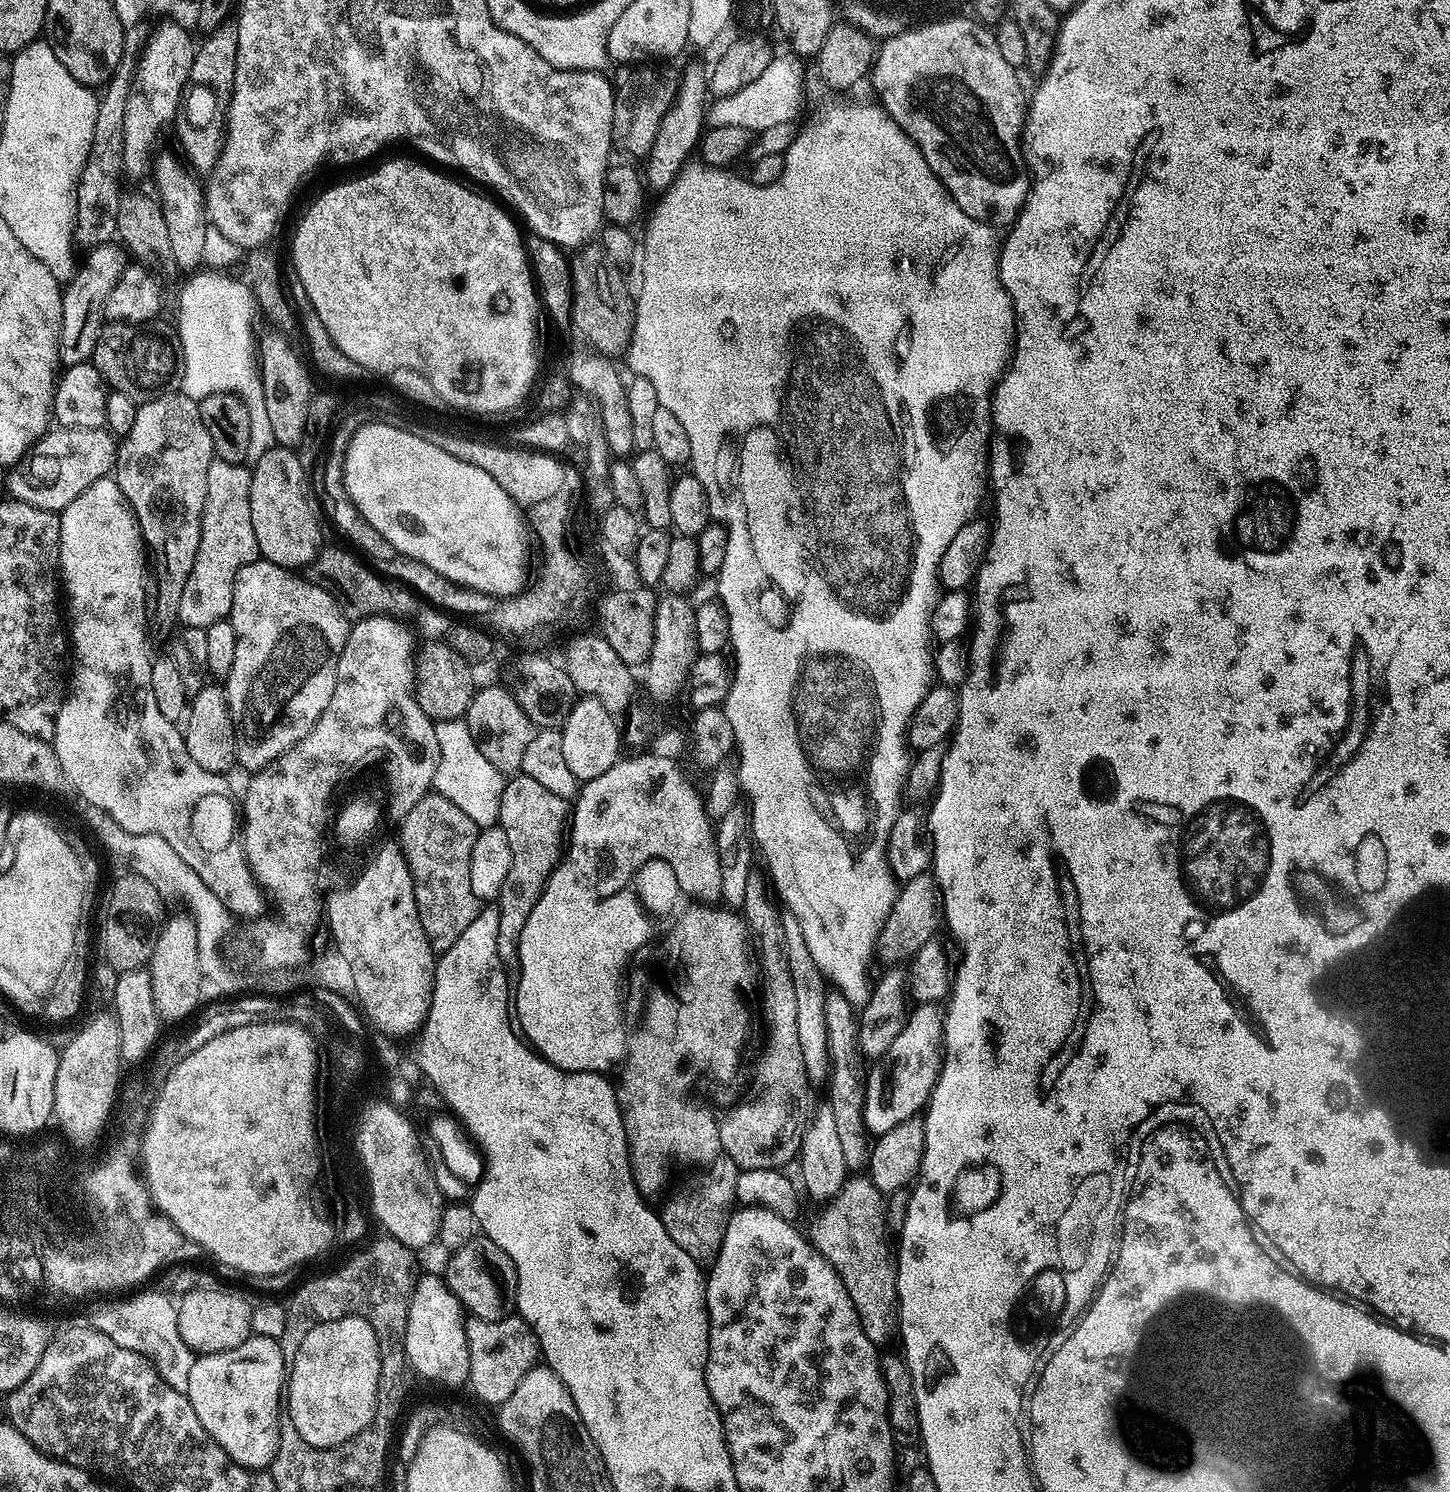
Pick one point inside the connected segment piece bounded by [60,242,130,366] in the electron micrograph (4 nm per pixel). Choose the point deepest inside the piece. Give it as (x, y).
(85, 294)

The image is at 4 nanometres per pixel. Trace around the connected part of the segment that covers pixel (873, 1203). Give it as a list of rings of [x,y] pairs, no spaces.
[[[852,1174],[836,1194],[817,1207],[820,1209],[813,1214],[812,1221],[806,1227],[806,1235],[812,1245],[842,1278],[866,1338],[877,1346],[883,1346],[898,1332],[896,1264],[893,1249],[888,1249],[889,1237],[884,1227],[885,1207],[885,1193],[878,1191],[867,1175]]]

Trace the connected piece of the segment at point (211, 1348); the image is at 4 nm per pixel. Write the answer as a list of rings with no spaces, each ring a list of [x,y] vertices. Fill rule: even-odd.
[[[217,1286],[210,1290],[194,1290],[179,1297],[178,1331],[186,1346],[192,1348],[196,1354],[234,1350],[234,1346],[242,1346],[242,1342],[246,1342],[249,1336],[253,1335],[251,1326],[253,1305],[248,1305],[238,1293],[223,1292],[222,1288]]]

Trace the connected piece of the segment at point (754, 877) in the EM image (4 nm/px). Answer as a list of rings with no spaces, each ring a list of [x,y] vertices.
[[[754,870],[746,885],[746,902],[742,909],[742,919],[750,937],[750,948],[754,953],[754,964],[758,969],[758,991],[760,990],[760,1008],[764,1011],[764,1024],[768,1027],[768,1037],[764,1040],[764,1049],[756,1060],[756,1069],[752,1076],[752,1096],[736,1104],[725,1116],[719,1117],[720,1151],[736,1163],[737,1169],[756,1170],[762,1168],[783,1169],[797,1159],[804,1137],[804,1127],[808,1125],[810,1104],[808,1108],[808,1083],[810,1077],[802,1062],[801,1043],[798,1042],[797,1000],[794,991],[793,975],[787,961],[786,935],[783,930],[783,918],[780,910],[768,901],[768,888]]]

